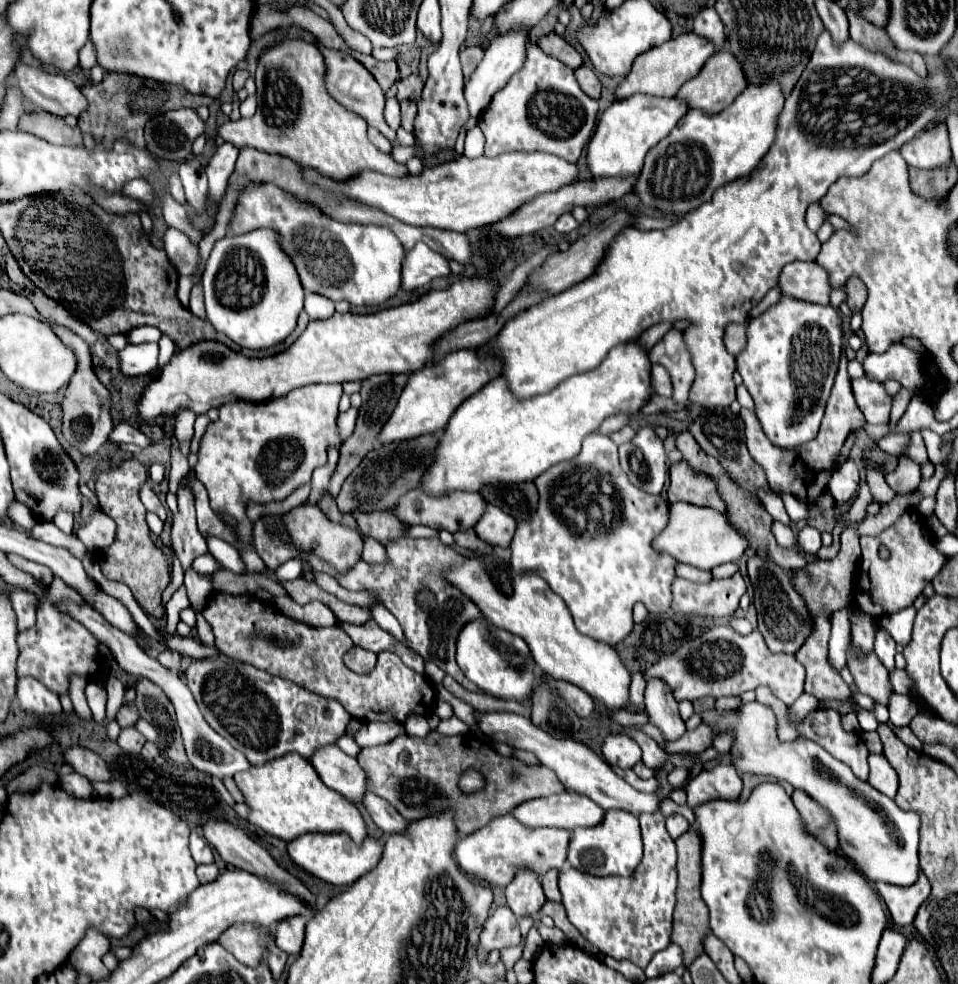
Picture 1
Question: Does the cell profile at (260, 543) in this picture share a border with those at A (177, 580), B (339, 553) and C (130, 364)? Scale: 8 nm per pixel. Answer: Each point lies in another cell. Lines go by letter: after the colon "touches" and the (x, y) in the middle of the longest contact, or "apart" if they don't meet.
A: apart
B: touches (278, 536)
C: apart

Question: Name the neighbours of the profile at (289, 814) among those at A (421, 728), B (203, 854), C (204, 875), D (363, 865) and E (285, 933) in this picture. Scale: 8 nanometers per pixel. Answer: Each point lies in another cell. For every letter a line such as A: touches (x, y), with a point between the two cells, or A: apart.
A: apart
B: apart
C: apart
D: touches (331, 831)
E: apart

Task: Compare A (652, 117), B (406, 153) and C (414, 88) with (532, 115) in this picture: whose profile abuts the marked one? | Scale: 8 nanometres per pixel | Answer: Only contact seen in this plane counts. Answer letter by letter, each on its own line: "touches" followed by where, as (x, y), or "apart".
A: touches (592, 131)
B: apart
C: apart

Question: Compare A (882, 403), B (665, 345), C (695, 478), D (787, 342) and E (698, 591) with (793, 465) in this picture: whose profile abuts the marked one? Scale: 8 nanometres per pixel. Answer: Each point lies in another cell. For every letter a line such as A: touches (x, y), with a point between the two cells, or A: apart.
A: touches (856, 401)
B: apart
C: apart
D: touches (820, 423)
E: apart

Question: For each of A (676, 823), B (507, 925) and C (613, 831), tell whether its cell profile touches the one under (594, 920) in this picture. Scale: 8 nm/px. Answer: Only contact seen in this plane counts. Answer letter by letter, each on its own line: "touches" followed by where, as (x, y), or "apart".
A: touches (667, 830)
B: apart
C: touches (617, 875)

